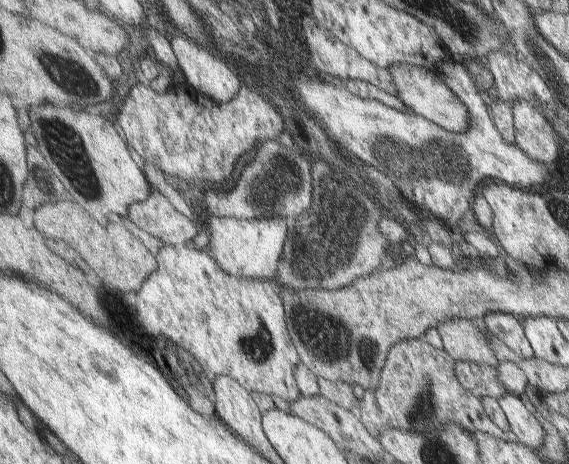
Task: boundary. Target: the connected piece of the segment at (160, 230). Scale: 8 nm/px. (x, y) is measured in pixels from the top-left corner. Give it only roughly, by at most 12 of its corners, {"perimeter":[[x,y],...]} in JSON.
{"perimeter":[[158,190],[127,217],[171,246],[186,247],[198,227]]}

